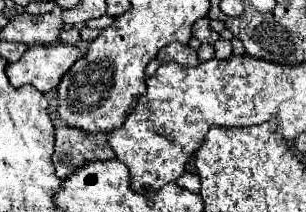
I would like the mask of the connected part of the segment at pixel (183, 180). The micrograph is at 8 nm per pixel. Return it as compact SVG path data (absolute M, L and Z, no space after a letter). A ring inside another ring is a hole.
M183 173L175 183L191 193L199 193L199 177L195 173Z

